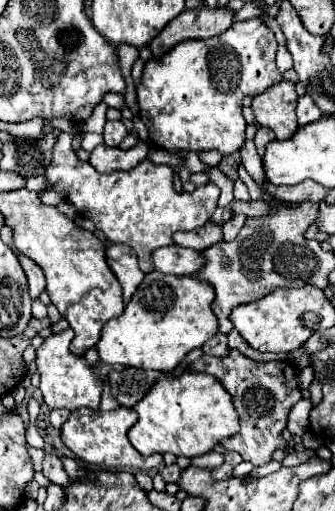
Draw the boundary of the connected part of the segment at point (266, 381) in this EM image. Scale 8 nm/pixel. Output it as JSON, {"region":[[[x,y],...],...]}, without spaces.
{"region":[[[229,349],[225,357],[203,355],[197,361],[189,363],[185,371],[191,373],[209,373],[231,393],[233,405],[237,409],[241,431],[235,437],[225,439],[221,445],[227,451],[237,451],[243,461],[253,465],[265,465],[271,461],[271,453],[275,449],[285,449],[285,439],[281,437],[291,407],[303,399],[297,379],[297,367],[287,361],[271,361],[271,363],[255,363],[245,357],[239,349]]]}

